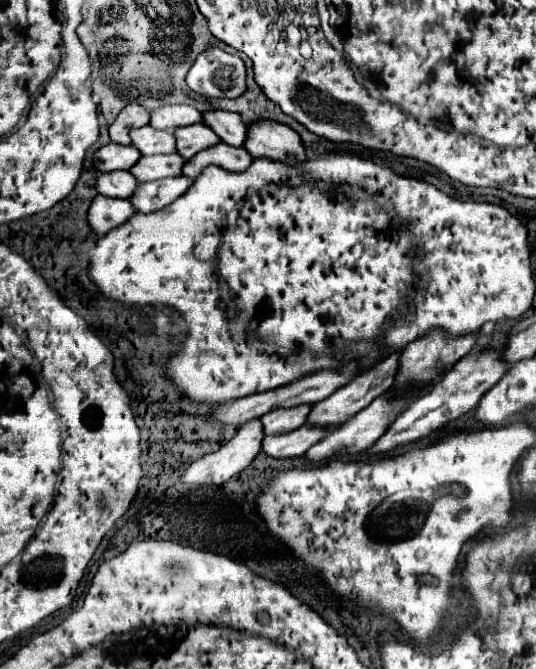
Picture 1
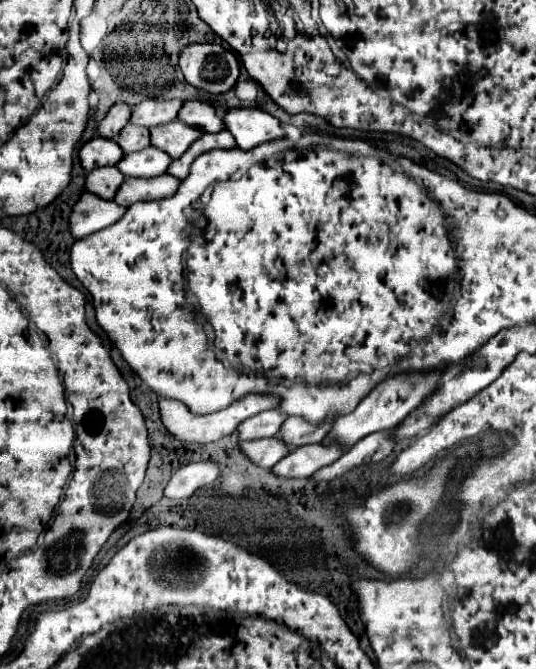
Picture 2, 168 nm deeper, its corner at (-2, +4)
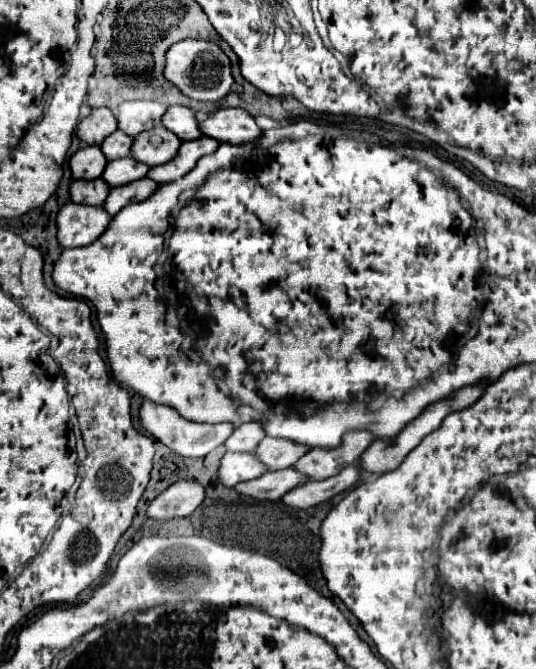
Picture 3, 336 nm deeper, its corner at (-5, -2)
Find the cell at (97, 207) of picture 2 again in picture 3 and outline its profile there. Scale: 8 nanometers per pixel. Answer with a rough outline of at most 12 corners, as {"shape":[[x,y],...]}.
{"shape":[[64,203],[58,243],[82,247],[110,223],[102,207]]}

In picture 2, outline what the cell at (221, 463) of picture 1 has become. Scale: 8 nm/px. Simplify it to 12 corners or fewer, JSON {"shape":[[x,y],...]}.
{"shape":[[189,463],[165,487],[165,497],[185,499],[221,475],[217,463]]}

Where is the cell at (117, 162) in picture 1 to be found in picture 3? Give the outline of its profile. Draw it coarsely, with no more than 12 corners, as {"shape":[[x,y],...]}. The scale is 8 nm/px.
{"shape":[[98,145],[70,159],[74,179],[98,179],[106,157]]}

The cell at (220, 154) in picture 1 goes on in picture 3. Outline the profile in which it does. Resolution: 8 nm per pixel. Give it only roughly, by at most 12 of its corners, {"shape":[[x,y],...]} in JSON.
{"shape":[[210,137],[182,141],[178,157],[152,167],[148,177],[158,183],[186,175],[200,157],[220,143]]}

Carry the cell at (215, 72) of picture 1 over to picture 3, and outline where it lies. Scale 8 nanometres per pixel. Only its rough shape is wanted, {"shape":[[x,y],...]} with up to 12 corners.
{"shape":[[212,41],[166,51],[164,77],[186,97],[218,101],[234,79]]}

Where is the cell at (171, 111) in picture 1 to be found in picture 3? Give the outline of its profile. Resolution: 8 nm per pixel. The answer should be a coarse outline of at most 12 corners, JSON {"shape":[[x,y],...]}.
{"shape":[[124,101],[118,129],[134,137],[160,125],[166,105]]}

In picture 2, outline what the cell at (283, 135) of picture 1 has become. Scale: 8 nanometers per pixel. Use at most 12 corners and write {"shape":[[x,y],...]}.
{"shape":[[229,109],[223,121],[243,151],[285,137],[261,109]]}

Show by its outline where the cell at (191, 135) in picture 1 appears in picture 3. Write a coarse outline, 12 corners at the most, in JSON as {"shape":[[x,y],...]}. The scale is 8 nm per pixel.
{"shape":[[158,125],[134,137],[130,157],[148,167],[176,155],[182,141]]}

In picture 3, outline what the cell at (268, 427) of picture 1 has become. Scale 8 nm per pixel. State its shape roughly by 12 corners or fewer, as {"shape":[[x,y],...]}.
{"shape":[[244,423],[224,441],[226,451],[252,453],[264,437],[260,423]]}

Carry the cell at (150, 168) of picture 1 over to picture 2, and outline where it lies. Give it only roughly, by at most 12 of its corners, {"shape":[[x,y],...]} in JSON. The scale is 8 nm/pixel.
{"shape":[[157,147],[125,155],[125,177],[159,177],[173,159]]}

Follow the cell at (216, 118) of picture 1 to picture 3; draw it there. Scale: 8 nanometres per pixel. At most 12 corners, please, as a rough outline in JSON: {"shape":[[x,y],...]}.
{"shape":[[168,107],[162,125],[182,141],[200,137],[194,111]]}

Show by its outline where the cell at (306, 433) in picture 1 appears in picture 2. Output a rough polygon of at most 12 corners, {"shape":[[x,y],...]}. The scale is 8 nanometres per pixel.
{"shape":[[279,437],[241,441],[241,451],[261,467],[291,453]]}

